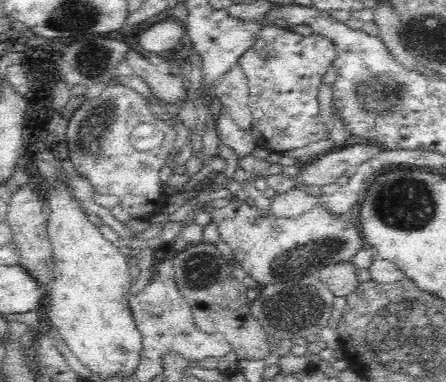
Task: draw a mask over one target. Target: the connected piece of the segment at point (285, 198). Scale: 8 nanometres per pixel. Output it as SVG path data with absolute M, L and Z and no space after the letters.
M294 187L270 198L268 213L277 218L295 219L307 214L316 206L315 196Z

